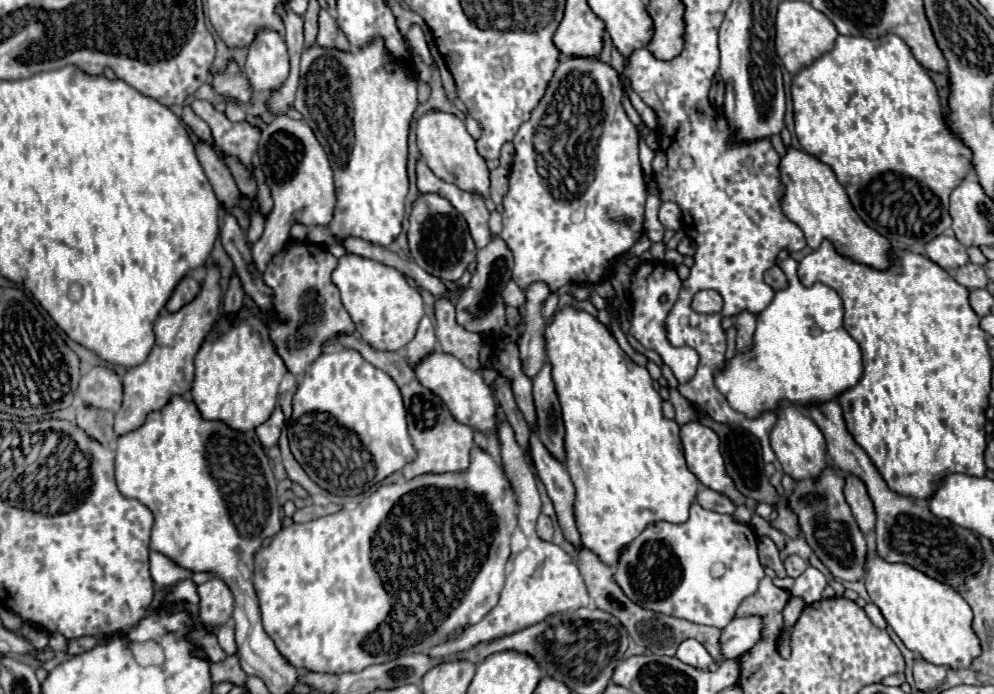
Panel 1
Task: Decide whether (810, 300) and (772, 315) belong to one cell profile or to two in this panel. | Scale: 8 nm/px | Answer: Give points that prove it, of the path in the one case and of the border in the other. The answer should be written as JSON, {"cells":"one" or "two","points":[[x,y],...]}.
{"cells":"one","points":[[793,300]]}

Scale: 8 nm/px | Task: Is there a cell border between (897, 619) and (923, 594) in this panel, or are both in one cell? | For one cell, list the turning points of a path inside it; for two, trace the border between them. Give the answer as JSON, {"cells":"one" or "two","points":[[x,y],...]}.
{"cells":"one","points":[[900,626]]}

